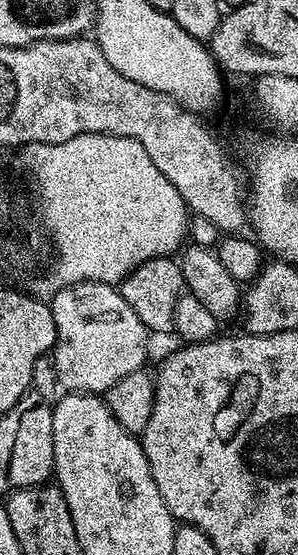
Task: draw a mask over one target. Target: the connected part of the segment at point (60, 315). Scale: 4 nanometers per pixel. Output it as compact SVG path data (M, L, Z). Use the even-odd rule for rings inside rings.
M82 282L69 288L63 288L50 300L57 327L56 344L50 351L52 368L56 376L65 384L68 392L90 392L103 394L114 382L126 378L126 374L141 371L145 367L144 359L148 356L148 327L130 310L130 302L113 285L98 282Z

